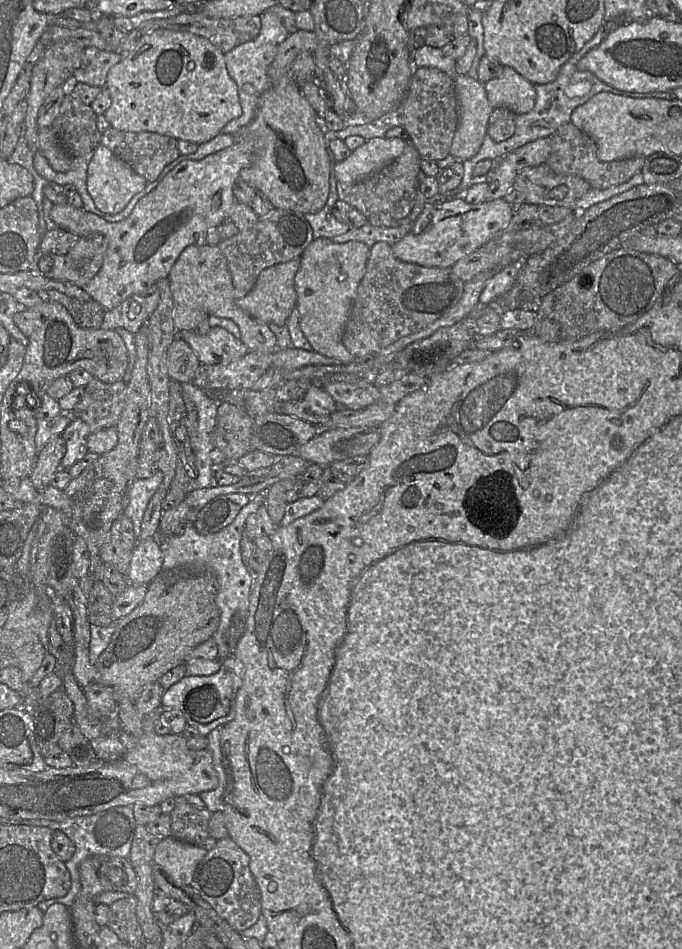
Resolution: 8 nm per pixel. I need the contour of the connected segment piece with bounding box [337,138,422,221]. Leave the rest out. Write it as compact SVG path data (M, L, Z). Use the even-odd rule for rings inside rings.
M410 138L405 143L405 149L401 156L380 171L351 185L337 181L339 199L355 207L367 218L379 212L389 213L396 221L407 217L417 197L422 160Z

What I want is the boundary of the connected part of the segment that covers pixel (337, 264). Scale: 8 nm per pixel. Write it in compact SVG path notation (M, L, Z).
M316 238L301 254L300 267L295 275L296 308L300 313L301 330L315 352L343 362L350 362L354 359L344 346L342 335L356 297L357 288L366 273L370 249L359 241L335 243L328 238Z

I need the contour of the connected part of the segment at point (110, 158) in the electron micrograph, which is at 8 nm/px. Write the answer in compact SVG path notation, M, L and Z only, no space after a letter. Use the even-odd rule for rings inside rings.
M101 144L95 149L94 156L87 168L87 190L95 206L104 214L118 214L131 198L144 190L147 181L135 173L125 162L116 157Z

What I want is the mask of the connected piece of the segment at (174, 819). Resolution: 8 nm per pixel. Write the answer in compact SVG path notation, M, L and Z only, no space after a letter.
M185 797L175 798L175 807L170 814L171 837L192 845L199 845L210 837L208 824L211 812L191 805Z

